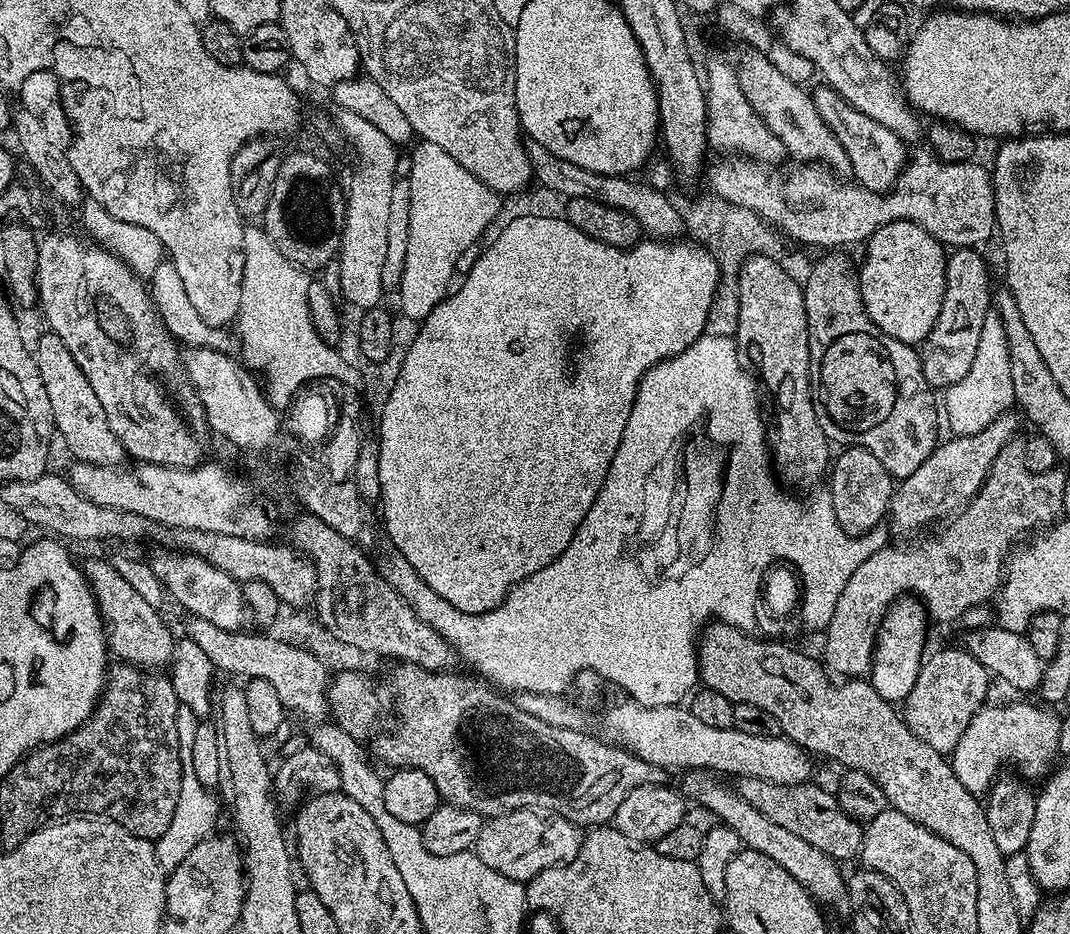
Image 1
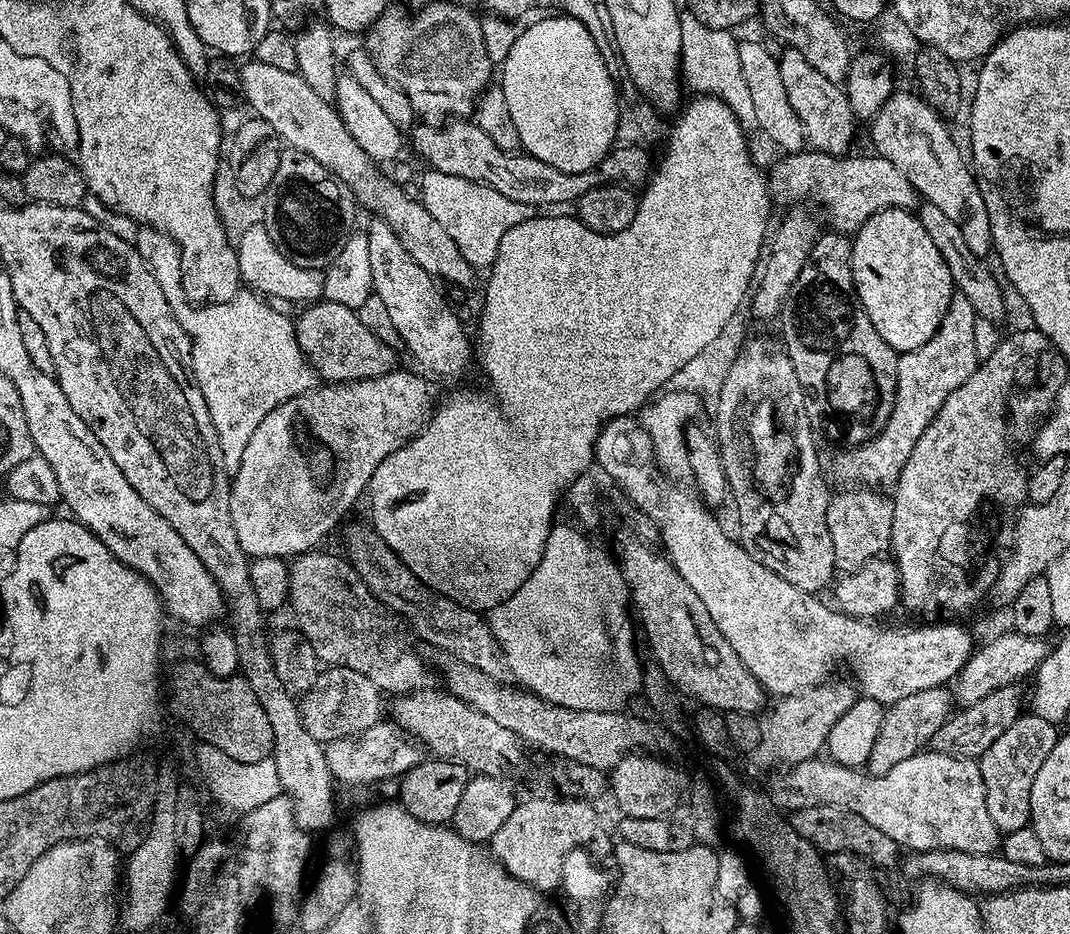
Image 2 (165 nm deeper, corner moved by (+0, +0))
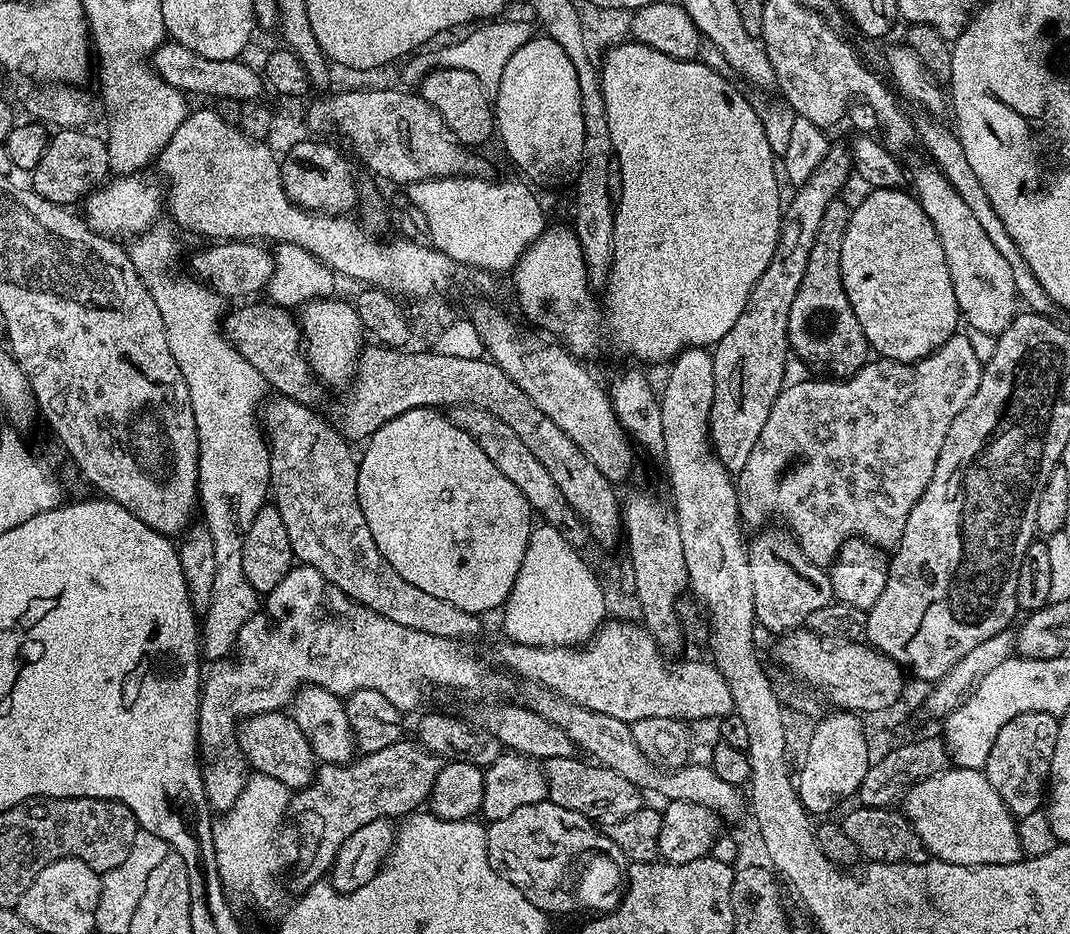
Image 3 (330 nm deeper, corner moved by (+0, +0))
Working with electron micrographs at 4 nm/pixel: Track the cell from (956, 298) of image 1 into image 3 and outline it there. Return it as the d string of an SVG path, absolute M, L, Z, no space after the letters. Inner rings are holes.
M952 335L949 340L942 342L942 346L938 346L938 350L934 350L915 364L872 358L859 371L847 378L800 380L797 384L789 383L781 388L774 406L770 406L770 418L766 418L766 426L762 426L762 434L758 434L758 442L754 442L754 450L750 450L750 458L746 458L746 466L734 480L741 521L747 527L749 524L752 530L760 530L776 522L781 516L788 523L787 531L800 545L805 559L815 566L831 565L842 545L853 538L868 540L881 550L895 549L902 538L902 530L906 530L906 518L910 518L910 510L914 510L914 502L922 498L930 478L934 478L934 466L938 462L942 442L946 442L946 434L950 434L950 422L954 422L954 418L958 418L958 414L966 410L966 402L970 402L970 398L974 398L974 390L978 390L982 361L978 358L978 354L974 354L971 335L960 335Z

